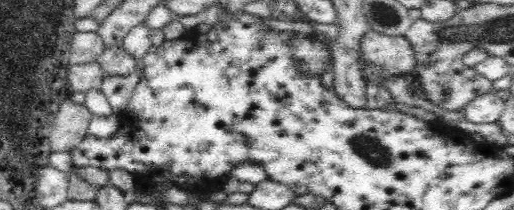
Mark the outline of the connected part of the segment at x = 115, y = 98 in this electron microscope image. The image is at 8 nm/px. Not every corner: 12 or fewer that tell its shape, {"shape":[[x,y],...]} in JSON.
{"shape":[[140,67],[125,77],[103,78],[101,92],[113,113],[126,109],[141,78]]}

